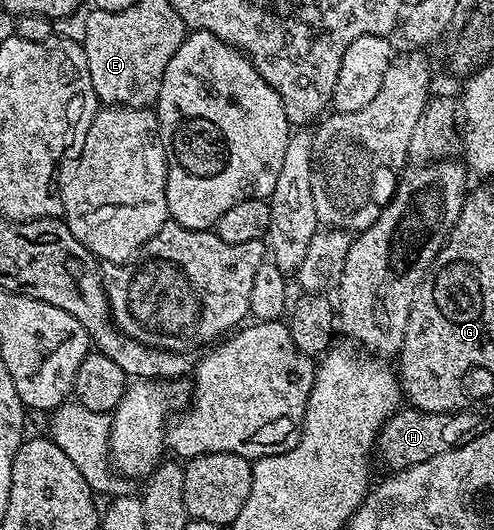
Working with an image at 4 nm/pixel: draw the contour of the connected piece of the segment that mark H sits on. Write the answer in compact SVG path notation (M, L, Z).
M412 406L402 407L390 416L388 424L381 429L376 459L381 459L389 467L388 471L395 473L419 466L419 462L427 462L427 458L435 458L435 454L447 454L447 450L455 450L471 439L469 416L468 411L424 412Z

